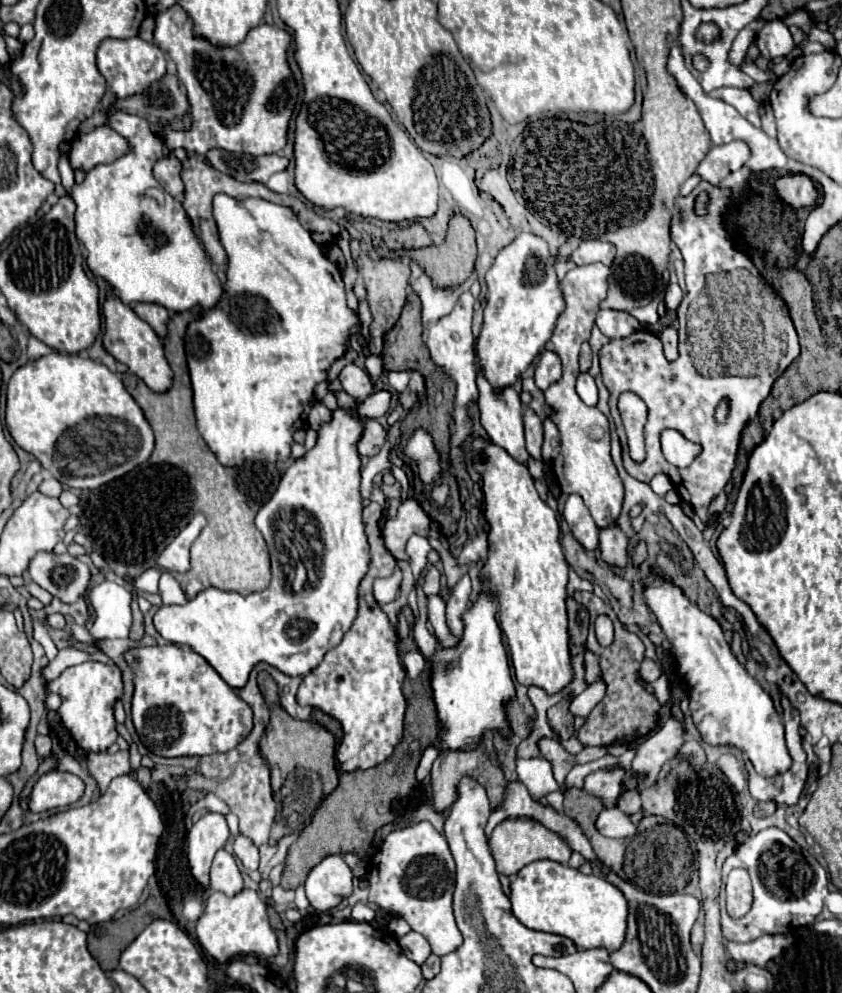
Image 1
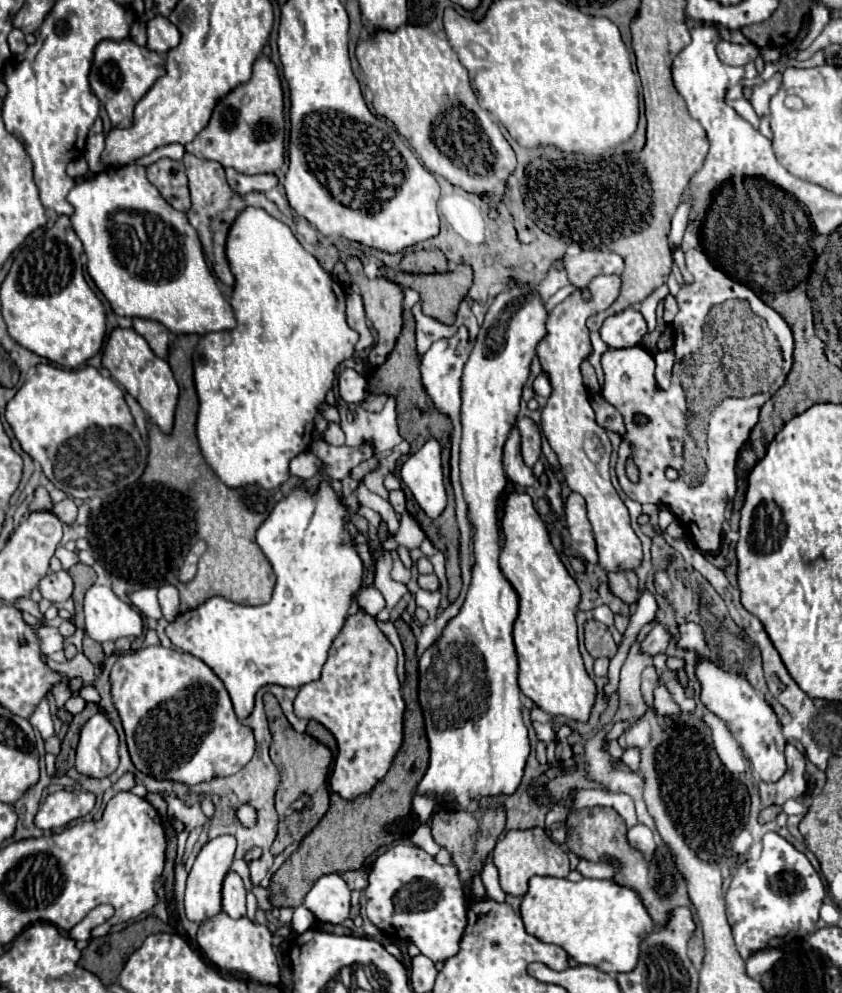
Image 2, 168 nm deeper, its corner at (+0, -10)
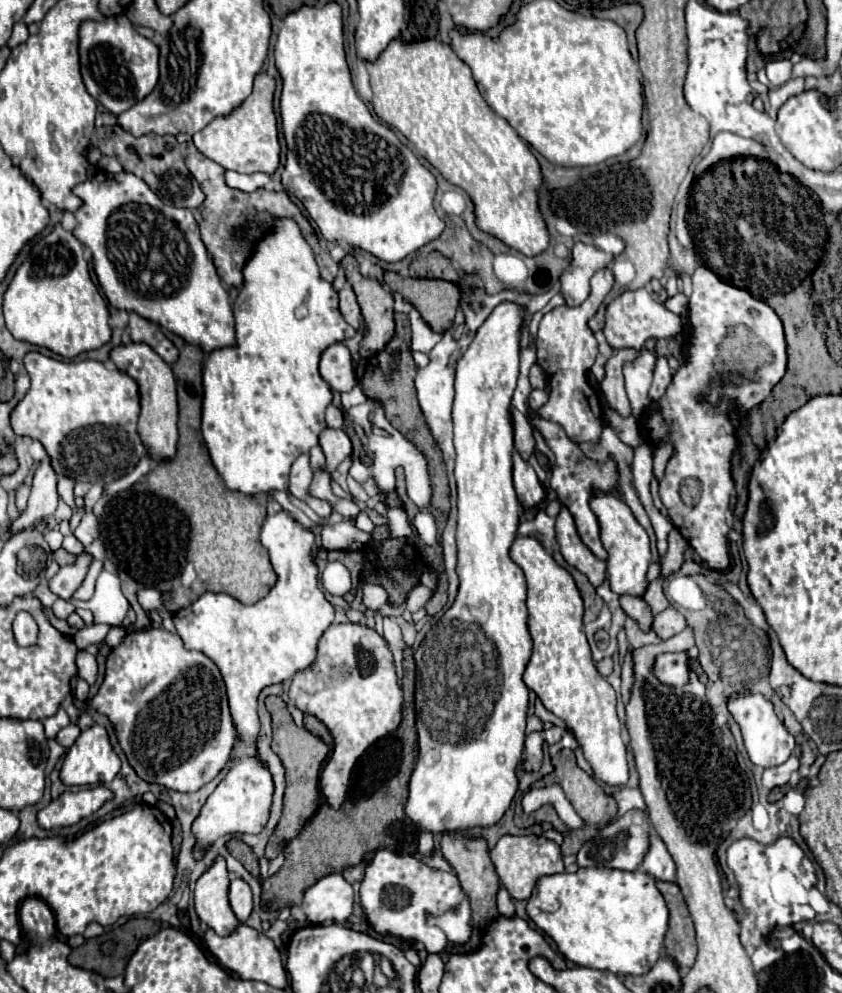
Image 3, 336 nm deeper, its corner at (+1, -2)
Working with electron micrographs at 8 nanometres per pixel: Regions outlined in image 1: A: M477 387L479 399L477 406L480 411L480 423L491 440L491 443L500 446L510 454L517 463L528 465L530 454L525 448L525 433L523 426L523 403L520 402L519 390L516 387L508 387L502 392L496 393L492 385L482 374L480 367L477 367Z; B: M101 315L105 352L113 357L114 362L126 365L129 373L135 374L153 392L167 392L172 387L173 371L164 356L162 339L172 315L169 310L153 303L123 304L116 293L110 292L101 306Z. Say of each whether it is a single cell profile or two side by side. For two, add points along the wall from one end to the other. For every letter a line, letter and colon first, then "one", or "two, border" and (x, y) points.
A: one
B: two, border (131, 305), (131, 309), (152, 328), (161, 340)

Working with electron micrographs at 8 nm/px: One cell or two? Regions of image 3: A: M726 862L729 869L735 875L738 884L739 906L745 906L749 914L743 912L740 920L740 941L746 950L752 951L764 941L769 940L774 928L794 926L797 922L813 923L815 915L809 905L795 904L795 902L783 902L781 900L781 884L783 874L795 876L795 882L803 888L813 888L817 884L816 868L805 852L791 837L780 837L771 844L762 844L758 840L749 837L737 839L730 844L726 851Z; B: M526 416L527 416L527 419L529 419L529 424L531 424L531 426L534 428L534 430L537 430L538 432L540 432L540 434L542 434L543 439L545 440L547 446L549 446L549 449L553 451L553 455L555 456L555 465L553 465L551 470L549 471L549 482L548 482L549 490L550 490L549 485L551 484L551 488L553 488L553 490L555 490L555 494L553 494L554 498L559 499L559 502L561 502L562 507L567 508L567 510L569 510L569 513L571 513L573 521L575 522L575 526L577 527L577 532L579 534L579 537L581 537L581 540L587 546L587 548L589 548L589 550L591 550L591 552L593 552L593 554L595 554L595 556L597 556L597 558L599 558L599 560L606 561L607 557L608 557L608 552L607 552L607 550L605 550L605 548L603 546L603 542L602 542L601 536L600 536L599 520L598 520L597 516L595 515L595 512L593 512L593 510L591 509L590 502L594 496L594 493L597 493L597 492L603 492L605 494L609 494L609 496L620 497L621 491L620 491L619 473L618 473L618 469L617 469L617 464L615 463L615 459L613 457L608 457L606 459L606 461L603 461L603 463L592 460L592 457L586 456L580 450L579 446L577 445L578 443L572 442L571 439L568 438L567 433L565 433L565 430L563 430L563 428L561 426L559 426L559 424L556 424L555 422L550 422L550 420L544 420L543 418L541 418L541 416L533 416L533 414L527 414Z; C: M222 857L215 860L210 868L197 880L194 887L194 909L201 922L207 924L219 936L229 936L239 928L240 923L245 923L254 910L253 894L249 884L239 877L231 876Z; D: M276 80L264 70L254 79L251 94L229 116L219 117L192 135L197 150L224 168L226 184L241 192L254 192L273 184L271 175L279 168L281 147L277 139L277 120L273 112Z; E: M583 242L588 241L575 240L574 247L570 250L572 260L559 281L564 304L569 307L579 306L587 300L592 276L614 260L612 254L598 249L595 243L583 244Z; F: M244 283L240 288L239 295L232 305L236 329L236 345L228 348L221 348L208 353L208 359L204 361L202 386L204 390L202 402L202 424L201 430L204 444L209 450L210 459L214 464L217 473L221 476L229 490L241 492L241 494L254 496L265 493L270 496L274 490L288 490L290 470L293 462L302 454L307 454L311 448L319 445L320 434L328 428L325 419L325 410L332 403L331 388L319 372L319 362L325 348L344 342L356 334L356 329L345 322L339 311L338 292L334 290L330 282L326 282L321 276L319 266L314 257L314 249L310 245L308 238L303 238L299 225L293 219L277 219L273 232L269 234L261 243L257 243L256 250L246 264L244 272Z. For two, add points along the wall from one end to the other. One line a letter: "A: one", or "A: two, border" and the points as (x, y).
A: one
B: one
C: two, border (231, 876), (227, 897), (230, 908), (240, 922)
D: two, border (224, 171), (228, 169), (244, 173), (261, 171), (270, 177)
E: one
F: one

